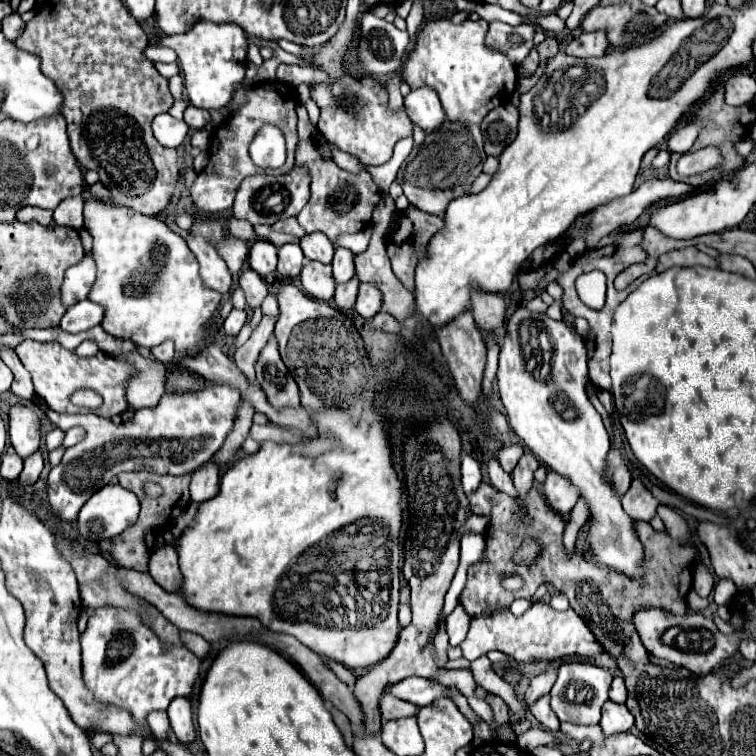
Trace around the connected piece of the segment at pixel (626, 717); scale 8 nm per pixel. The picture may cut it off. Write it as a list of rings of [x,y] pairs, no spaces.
[[[607,701],[601,709],[601,721],[599,721],[603,735],[615,735],[615,733],[625,733],[633,727],[633,715],[625,705]]]

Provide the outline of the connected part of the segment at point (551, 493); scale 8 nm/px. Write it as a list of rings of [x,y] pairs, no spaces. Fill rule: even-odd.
[[[555,471],[547,473],[543,493],[545,493],[549,505],[561,515],[569,513],[575,507],[577,499],[579,499],[579,489],[567,477],[563,477],[563,475],[555,473]]]

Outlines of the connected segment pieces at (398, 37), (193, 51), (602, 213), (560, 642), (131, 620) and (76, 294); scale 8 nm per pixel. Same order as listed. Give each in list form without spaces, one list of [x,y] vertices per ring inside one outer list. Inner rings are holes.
[[[371,13],[361,17],[359,41],[359,73],[373,79],[385,79],[403,67],[409,35],[393,23]]]
[[[197,21],[189,33],[181,35],[163,35],[155,37],[159,45],[171,47],[177,57],[185,77],[185,89],[191,105],[199,109],[221,109],[227,105],[233,93],[233,85],[243,81],[245,63],[247,63],[247,39],[245,31],[235,23],[213,23]]]
[[[649,179],[645,183],[641,183],[631,195],[623,197],[623,199],[615,199],[603,207],[597,207],[593,213],[591,213],[591,225],[589,225],[589,231],[585,235],[585,243],[587,243],[587,249],[593,249],[597,245],[597,241],[605,235],[609,235],[611,231],[623,227],[623,225],[629,225],[633,223],[645,209],[649,209],[651,205],[659,203],[659,201],[679,201],[691,193],[699,191],[697,187],[693,185],[687,185],[687,183],[677,183],[673,179]]]
[[[533,603],[521,617],[515,617],[509,609],[473,617],[469,633],[461,643],[461,649],[463,649],[463,657],[469,661],[497,649],[519,663],[529,663],[539,659],[551,661],[563,655],[597,655],[603,651],[595,641],[595,635],[591,635],[589,627],[573,609],[559,613],[553,611],[547,603]]]
[[[103,607],[95,611],[95,615],[87,623],[87,629],[81,633],[81,649],[83,649],[83,681],[87,689],[93,693],[93,697],[105,705],[127,709],[141,727],[147,727],[145,717],[151,711],[165,711],[175,697],[187,697],[195,681],[199,679],[201,671],[201,659],[193,655],[187,647],[169,649],[163,653],[163,643],[159,641],[159,637],[155,637],[153,631],[145,627],[135,613],[113,607]]]
[[[83,257],[81,263],[77,263],[75,267],[69,267],[61,285],[61,303],[65,307],[71,307],[83,301],[95,283],[95,275],[97,271],[95,271],[93,257]]]

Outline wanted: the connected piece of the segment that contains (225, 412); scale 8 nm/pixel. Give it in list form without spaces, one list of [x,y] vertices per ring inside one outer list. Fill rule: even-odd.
[[[207,385],[203,391],[189,391],[189,393],[165,393],[161,401],[155,407],[143,407],[137,409],[133,415],[133,421],[115,425],[111,419],[103,419],[95,413],[89,415],[71,415],[71,413],[57,413],[47,409],[47,417],[57,427],[75,427],[81,425],[87,429],[87,437],[77,443],[75,447],[69,447],[57,467],[49,473],[49,503],[51,511],[65,523],[75,523],[77,513],[81,511],[83,503],[101,487],[111,483],[121,471],[157,471],[165,475],[185,475],[187,471],[197,469],[199,465],[207,463],[223,445],[225,437],[229,435],[235,411],[239,405],[239,389],[233,385]]]

